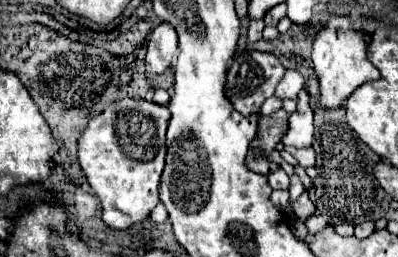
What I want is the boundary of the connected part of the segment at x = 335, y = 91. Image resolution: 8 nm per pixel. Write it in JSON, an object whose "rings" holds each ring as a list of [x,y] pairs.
{"rings":[[[324,26],[318,30],[312,50],[312,62],[314,70],[320,80],[320,104],[322,108],[340,108],[346,104],[346,98],[364,82],[378,80],[380,72],[374,68],[374,64],[366,56],[366,34],[362,30],[354,30],[352,26],[348,30],[336,30],[330,26]]]}

